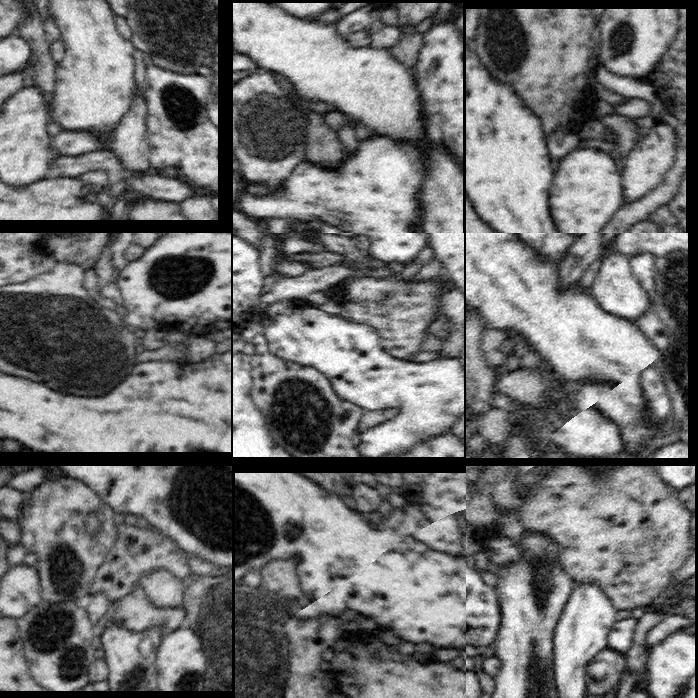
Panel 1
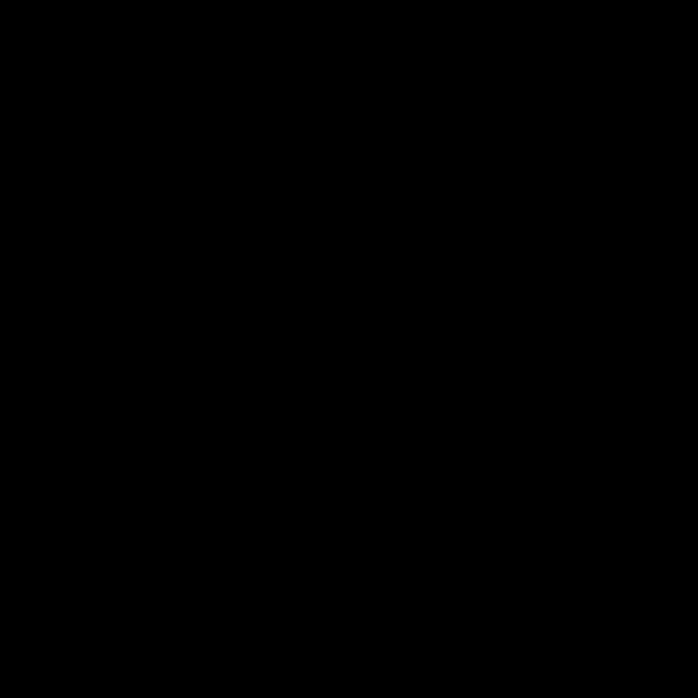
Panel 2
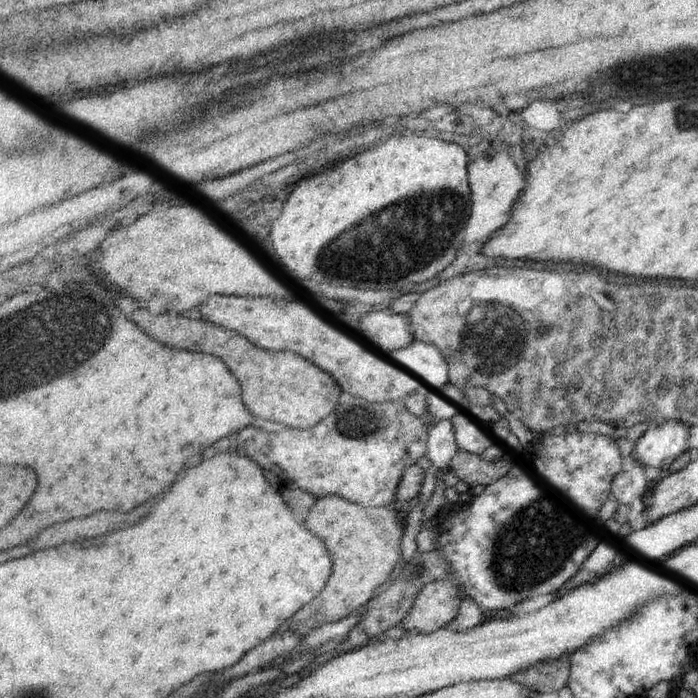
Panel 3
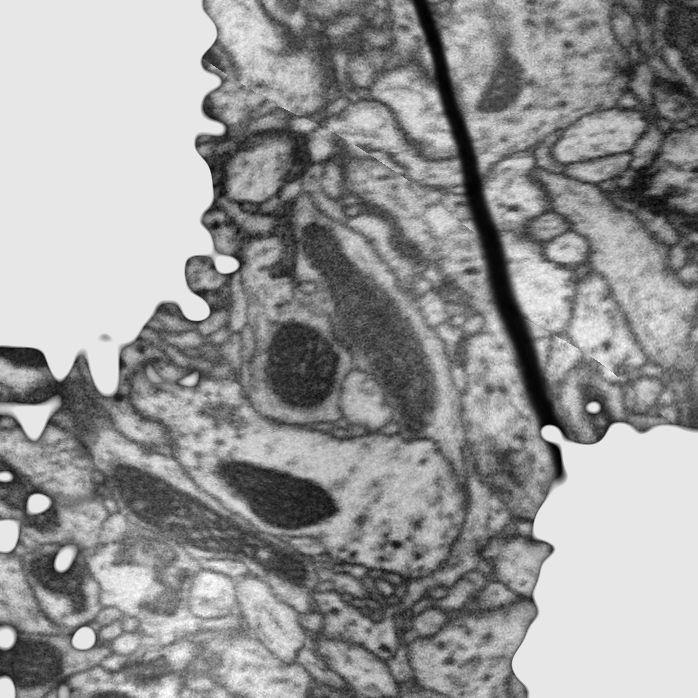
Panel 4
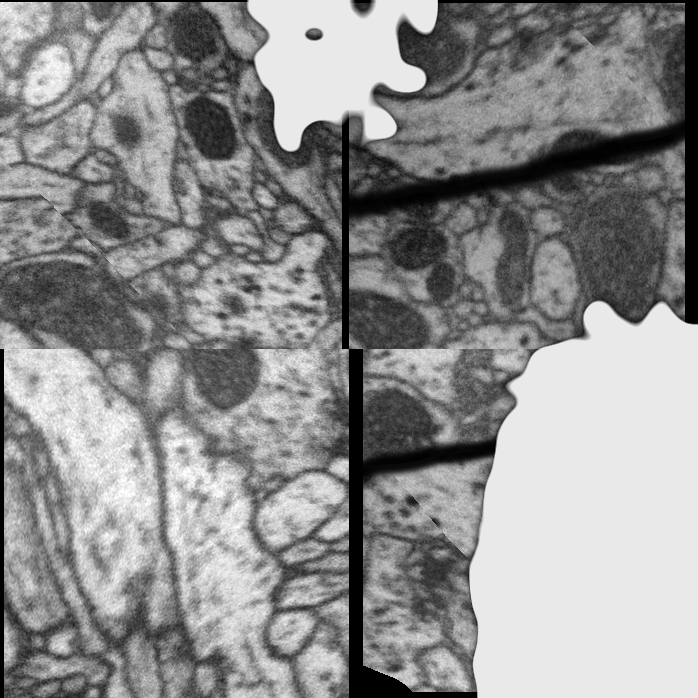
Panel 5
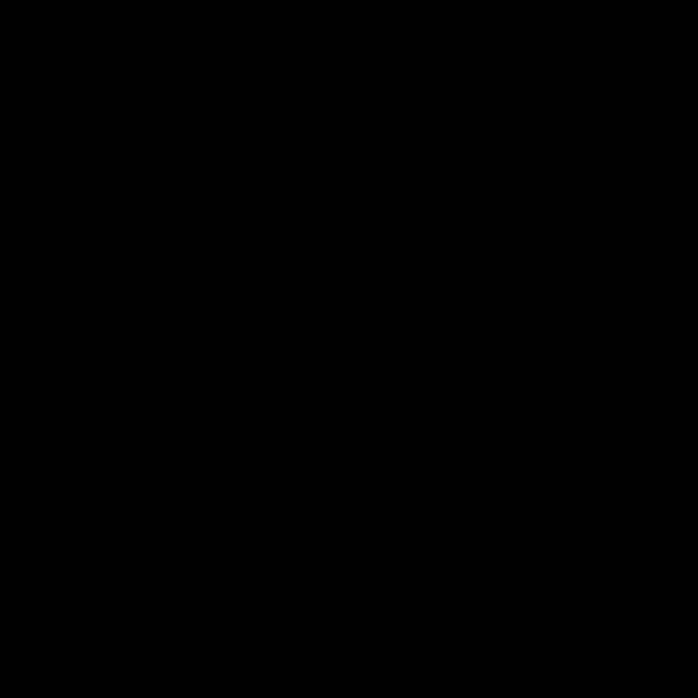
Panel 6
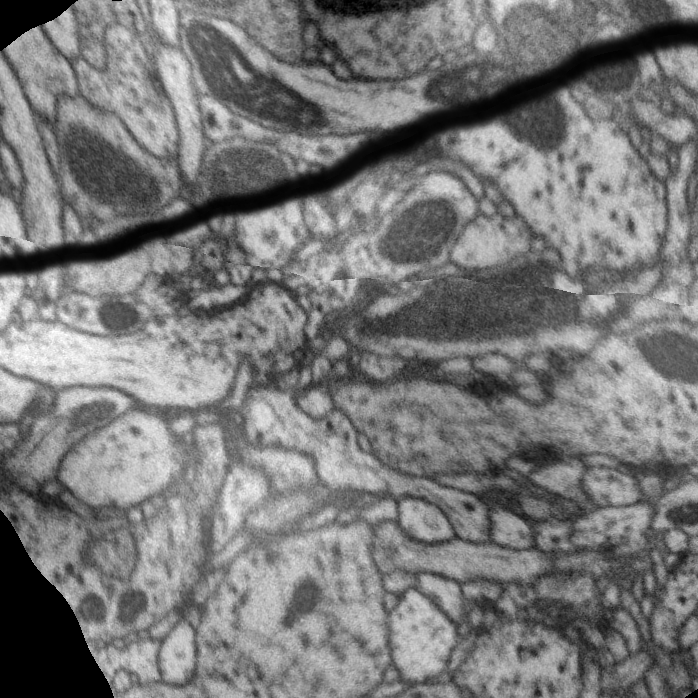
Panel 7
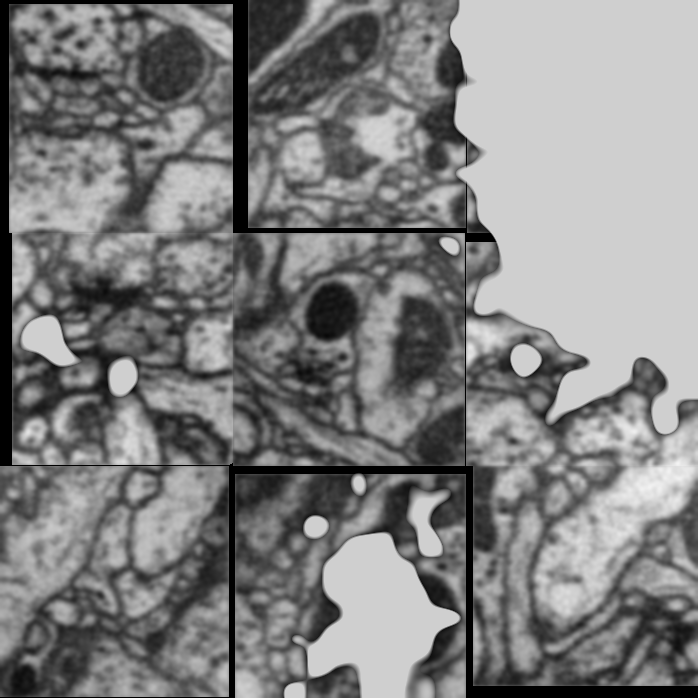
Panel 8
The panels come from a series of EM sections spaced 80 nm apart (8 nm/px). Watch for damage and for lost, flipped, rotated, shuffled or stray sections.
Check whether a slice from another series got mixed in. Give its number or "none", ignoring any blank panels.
3

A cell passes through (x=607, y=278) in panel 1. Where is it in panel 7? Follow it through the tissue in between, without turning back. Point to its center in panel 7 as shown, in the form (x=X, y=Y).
(x=511, y=532)

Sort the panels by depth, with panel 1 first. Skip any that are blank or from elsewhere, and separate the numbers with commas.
1, 5, 8, 4, 7

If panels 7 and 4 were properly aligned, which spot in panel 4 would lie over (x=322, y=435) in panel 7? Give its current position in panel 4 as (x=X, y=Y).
(x=426, y=164)

